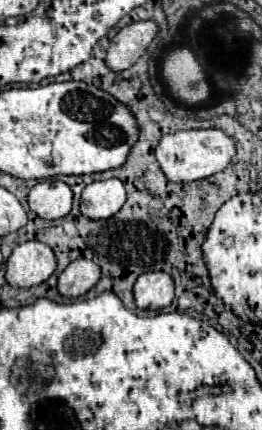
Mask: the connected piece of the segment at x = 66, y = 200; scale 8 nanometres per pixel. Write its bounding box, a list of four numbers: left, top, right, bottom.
[28,179,72,219]

